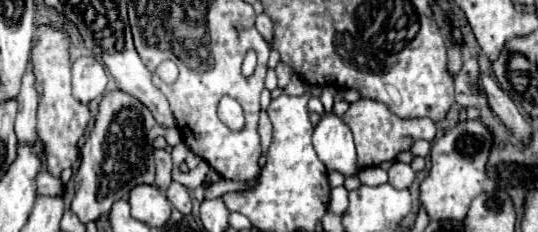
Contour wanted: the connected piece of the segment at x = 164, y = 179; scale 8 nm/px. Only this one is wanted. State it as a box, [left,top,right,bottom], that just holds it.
[153,150,173,192]

